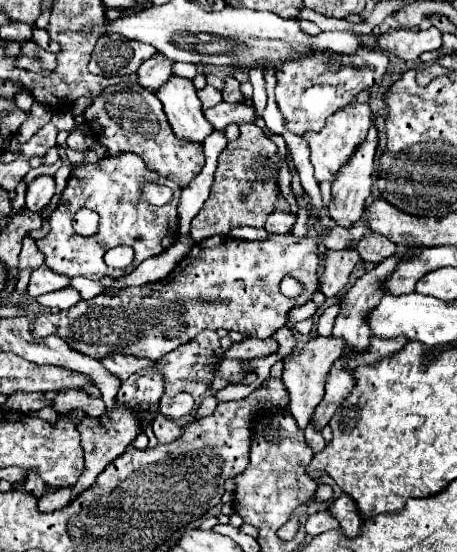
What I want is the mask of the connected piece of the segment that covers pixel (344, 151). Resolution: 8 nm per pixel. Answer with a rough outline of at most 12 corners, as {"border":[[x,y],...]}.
{"border":[[350,101],[308,131],[318,183],[334,179],[366,139],[370,105]]}

